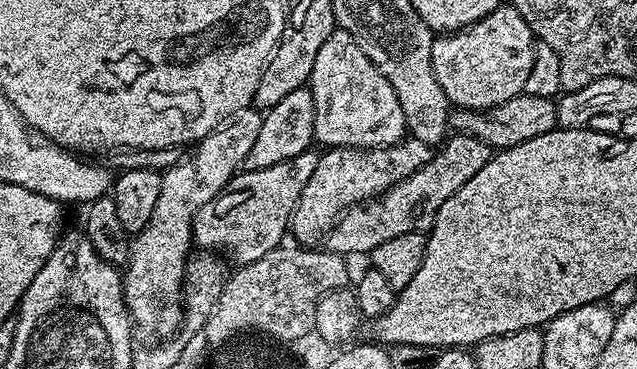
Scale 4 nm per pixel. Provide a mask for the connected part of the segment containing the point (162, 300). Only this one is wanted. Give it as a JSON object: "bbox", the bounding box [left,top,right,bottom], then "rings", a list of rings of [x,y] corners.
{"bbox":[122,107,263,339],"rings":[[[253,107],[241,109],[229,123],[209,133],[193,146],[194,154],[162,173],[160,199],[148,227],[133,238],[130,259],[122,273],[122,298],[133,328],[158,329],[158,337],[169,339],[182,327],[182,283],[186,279],[186,262],[192,253],[194,217],[245,166],[248,151],[260,135],[263,114]]]}

